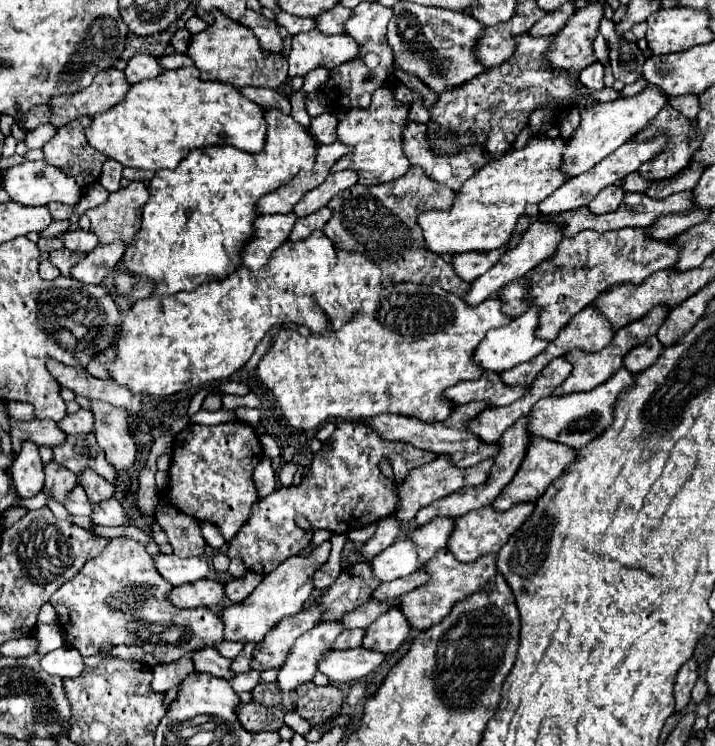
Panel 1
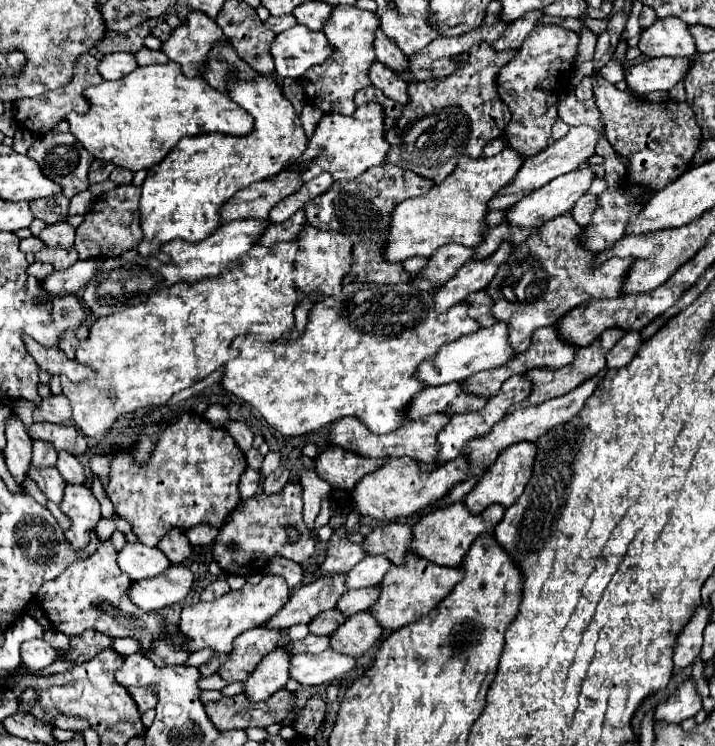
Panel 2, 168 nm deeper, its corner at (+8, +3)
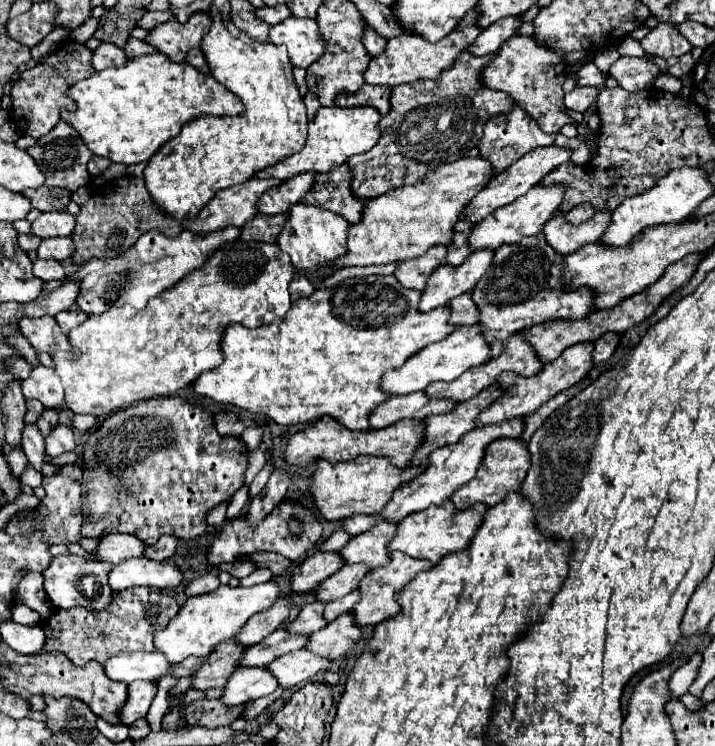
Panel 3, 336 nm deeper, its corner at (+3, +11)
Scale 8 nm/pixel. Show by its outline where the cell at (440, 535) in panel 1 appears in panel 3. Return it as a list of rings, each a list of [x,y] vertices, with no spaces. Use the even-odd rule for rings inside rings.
[[[386,521],[374,525],[370,531],[356,535],[350,539],[350,543],[340,551],[342,557],[346,557],[346,563],[366,563],[370,567],[380,567],[390,563],[390,551],[388,545],[396,535],[396,525],[390,525]]]

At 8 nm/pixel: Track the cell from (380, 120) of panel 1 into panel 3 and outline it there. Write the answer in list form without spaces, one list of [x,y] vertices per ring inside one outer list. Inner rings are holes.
[[[320,107],[316,117],[308,125],[306,147],[300,153],[294,153],[294,157],[288,157],[286,161],[272,165],[262,173],[256,173],[256,177],[278,177],[280,181],[288,181],[290,177],[306,171],[326,173],[328,169],[346,163],[346,159],[350,159],[352,155],[370,151],[378,143],[378,139],[382,137],[382,131],[378,127],[380,117],[382,115],[374,107]]]

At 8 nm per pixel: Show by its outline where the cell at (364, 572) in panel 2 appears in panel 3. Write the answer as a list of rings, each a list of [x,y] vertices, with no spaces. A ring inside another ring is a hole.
[[[366,563],[344,565],[338,573],[334,573],[334,577],[328,577],[326,581],[322,581],[322,585],[316,587],[318,599],[322,603],[328,603],[336,597],[342,597],[342,595],[354,591],[360,585],[360,581],[366,577],[366,573],[370,573],[370,565],[366,565]]]

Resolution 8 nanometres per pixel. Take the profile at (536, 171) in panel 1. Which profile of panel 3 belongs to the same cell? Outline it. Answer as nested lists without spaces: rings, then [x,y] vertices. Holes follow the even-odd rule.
[[[462,157],[434,169],[434,173],[426,175],[420,183],[392,189],[390,193],[370,199],[362,221],[350,227],[346,243],[348,253],[336,261],[336,267],[386,265],[392,261],[420,257],[438,243],[450,245],[454,225],[460,221],[462,211],[486,187],[490,177],[490,161],[482,157]]]

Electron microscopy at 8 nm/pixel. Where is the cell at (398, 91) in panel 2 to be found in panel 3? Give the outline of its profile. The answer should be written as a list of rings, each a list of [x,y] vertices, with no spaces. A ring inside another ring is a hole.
[[[366,27],[362,41],[364,41],[366,51],[368,51],[372,57],[378,57],[378,55],[382,55],[382,53],[386,51],[386,41],[384,41],[384,37],[378,37],[378,33],[374,33],[370,27]]]

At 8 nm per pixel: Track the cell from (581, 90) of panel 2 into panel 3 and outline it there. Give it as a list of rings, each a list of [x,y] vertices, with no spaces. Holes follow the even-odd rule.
[[[576,87],[574,91],[566,93],[566,99],[564,99],[566,109],[584,113],[584,111],[594,103],[596,93],[598,93],[598,89],[596,89],[596,87]]]

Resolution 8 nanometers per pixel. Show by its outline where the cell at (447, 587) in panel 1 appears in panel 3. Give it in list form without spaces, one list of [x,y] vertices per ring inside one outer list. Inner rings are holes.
[[[392,551],[392,561],[384,567],[372,569],[370,575],[366,575],[366,579],[362,581],[362,585],[360,585],[362,601],[358,601],[358,605],[352,609],[356,613],[356,621],[360,621],[360,625],[378,625],[382,621],[398,617],[398,613],[402,613],[402,607],[398,605],[400,591],[414,579],[416,573],[430,571],[430,569],[432,569],[430,561],[414,559],[402,551]]]

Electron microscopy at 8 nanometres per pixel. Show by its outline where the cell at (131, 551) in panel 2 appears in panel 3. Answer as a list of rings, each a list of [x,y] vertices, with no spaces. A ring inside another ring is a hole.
[[[114,533],[110,537],[104,537],[100,547],[94,553],[98,555],[100,561],[104,559],[114,565],[120,565],[126,559],[144,557],[144,549],[146,549],[146,545],[138,537],[134,537],[130,533]]]

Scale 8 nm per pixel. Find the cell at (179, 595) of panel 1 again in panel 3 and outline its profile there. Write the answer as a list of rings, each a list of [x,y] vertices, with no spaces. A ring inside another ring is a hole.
[[[146,557],[126,561],[126,565],[116,565],[108,577],[114,591],[124,591],[130,587],[150,587],[164,593],[172,593],[182,585],[184,573],[174,563],[158,563]]]

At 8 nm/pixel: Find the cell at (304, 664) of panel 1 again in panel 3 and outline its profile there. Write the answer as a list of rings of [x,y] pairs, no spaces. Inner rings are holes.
[[[240,667],[232,673],[226,683],[222,703],[224,705],[244,705],[256,701],[258,697],[276,691],[278,679],[266,667]]]

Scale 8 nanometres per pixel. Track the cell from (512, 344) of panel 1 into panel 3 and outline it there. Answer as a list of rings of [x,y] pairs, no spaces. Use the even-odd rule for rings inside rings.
[[[480,325],[458,327],[442,341],[430,343],[430,347],[422,349],[422,353],[416,353],[414,357],[410,357],[410,361],[406,361],[406,365],[402,365],[400,369],[386,373],[386,377],[382,379],[382,389],[386,389],[386,393],[390,393],[390,395],[406,395],[406,393],[414,393],[414,391],[424,391],[430,383],[454,381],[466,369],[478,367],[478,365],[486,363],[488,359],[490,359],[490,345],[486,343]]]

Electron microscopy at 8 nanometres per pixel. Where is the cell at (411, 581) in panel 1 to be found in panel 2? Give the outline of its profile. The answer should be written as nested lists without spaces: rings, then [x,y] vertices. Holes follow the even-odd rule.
[[[365,587],[365,589],[357,589],[357,591],[347,591],[335,605],[337,611],[341,611],[341,615],[355,615],[359,611],[367,611],[379,597],[379,589],[377,587]]]

